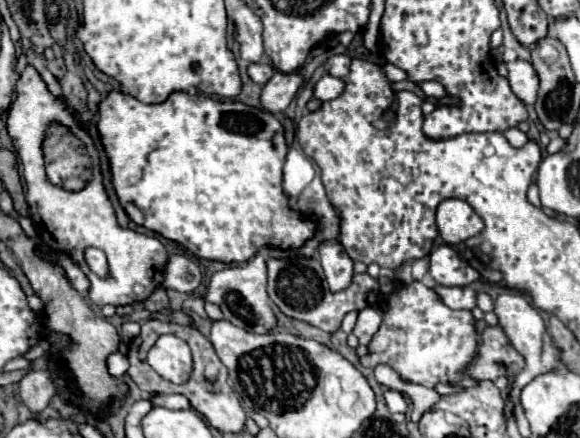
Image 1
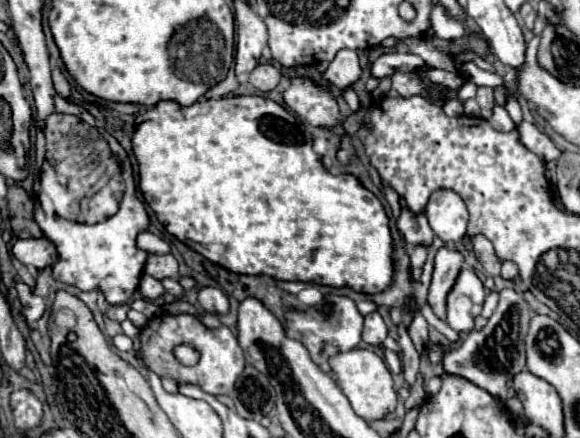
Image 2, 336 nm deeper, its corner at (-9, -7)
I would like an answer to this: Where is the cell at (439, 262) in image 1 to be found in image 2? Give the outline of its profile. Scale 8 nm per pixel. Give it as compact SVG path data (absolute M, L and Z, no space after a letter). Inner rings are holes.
M463 269L447 295L447 323L457 333L469 333L475 327L475 317L481 313L485 289L473 271Z

